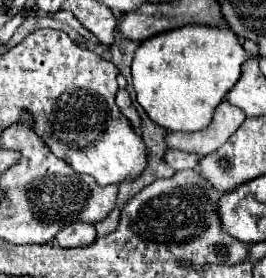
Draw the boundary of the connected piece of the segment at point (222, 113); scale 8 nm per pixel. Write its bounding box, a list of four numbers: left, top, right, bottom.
[166,100,246,156]

